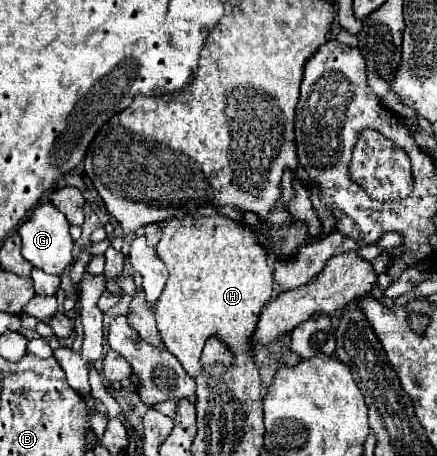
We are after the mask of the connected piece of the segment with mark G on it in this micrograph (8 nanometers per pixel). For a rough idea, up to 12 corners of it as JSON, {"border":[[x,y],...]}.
{"border":[[52,203],[20,225],[22,257],[48,275],[74,263],[70,223]]}

